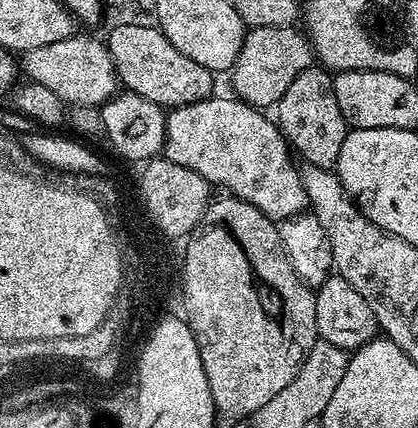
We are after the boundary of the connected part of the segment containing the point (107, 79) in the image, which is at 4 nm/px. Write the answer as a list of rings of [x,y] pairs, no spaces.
[[[74,34],[63,38],[63,42],[51,42],[51,46],[35,46],[35,50],[20,57],[19,68],[24,75],[25,72],[29,75],[26,77],[32,83],[59,94],[67,106],[78,104],[96,108],[107,103],[119,88],[115,62],[111,62],[106,41],[93,36]]]

